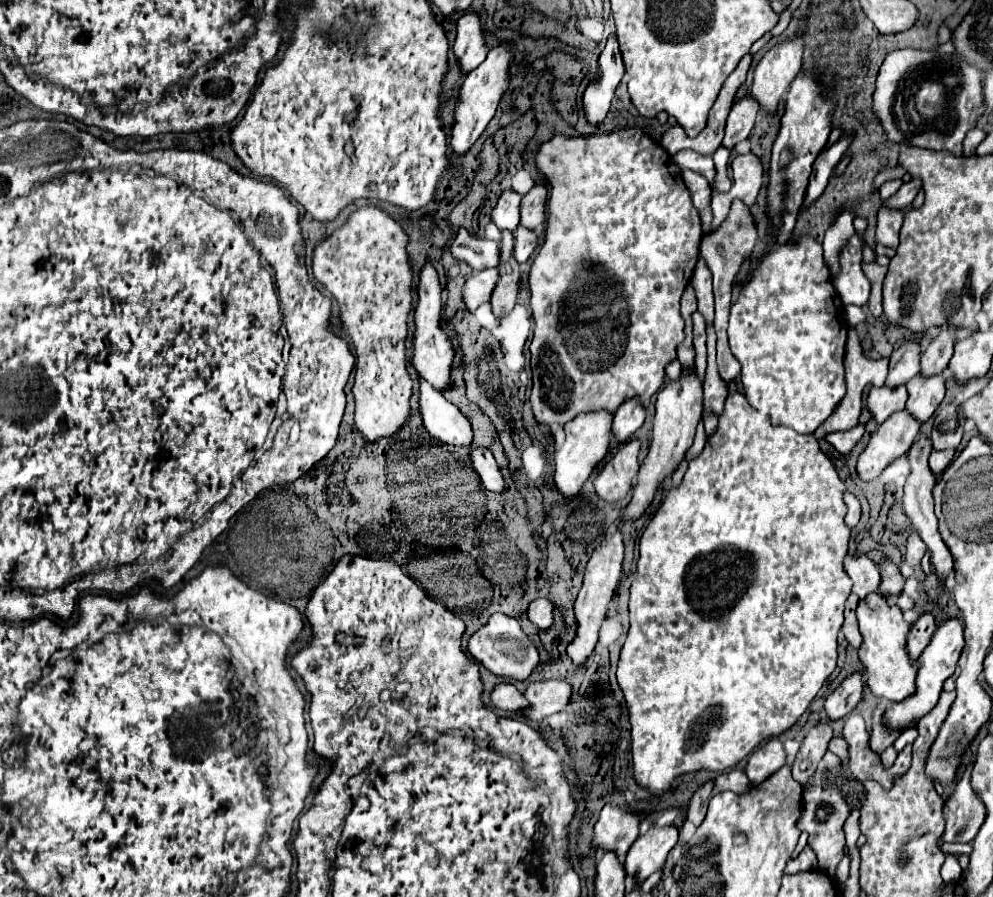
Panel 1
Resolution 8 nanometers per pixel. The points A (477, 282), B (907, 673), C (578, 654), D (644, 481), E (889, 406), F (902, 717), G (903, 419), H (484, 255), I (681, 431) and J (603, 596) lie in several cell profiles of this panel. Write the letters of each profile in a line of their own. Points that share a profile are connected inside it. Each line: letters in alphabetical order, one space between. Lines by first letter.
A
B
C J
D I
E
F
G
H

